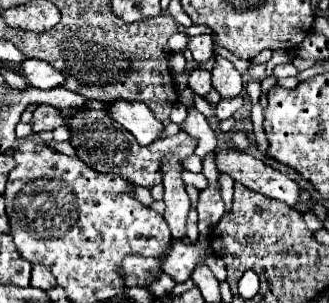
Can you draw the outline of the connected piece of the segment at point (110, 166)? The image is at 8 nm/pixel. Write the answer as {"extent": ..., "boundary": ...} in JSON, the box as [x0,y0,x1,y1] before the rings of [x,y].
{"extent":[68,109,198,187],"boundary":[[[80,109],[68,123],[68,129],[72,133],[72,147],[78,151],[78,157],[92,169],[100,171],[100,173],[114,173],[114,175],[122,175],[126,181],[142,185],[142,187],[152,187],[156,183],[162,181],[162,173],[160,173],[160,161],[164,155],[176,153],[180,159],[186,159],[188,155],[194,153],[198,139],[178,131],[176,135],[168,137],[168,139],[156,139],[152,145],[148,147],[140,147],[136,143],[136,139],[132,139],[132,135],[128,131],[124,131],[124,127],[120,127],[116,121],[112,121],[108,117],[106,111],[88,111],[88,109]]]}

